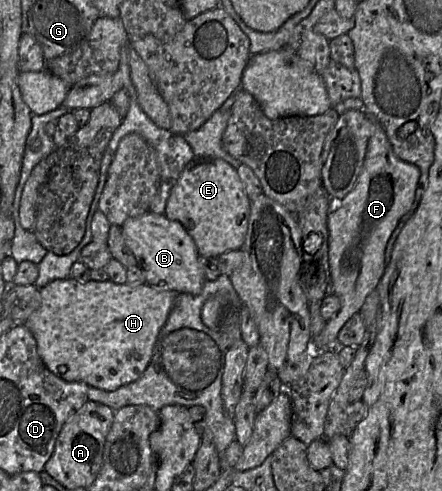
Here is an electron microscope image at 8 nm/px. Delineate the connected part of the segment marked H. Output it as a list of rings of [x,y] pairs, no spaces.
[[[71,277],[66,279],[54,280],[44,287],[40,288],[41,304],[25,321],[24,325],[31,331],[36,340],[37,353],[47,369],[57,377],[67,382],[84,382],[88,386],[113,391],[119,387],[136,381],[147,368],[153,353],[154,344],[157,336],[165,324],[168,315],[173,307],[174,298],[177,296],[176,291],[158,290],[147,283],[132,285],[129,283],[116,284],[111,280],[81,282]]]

